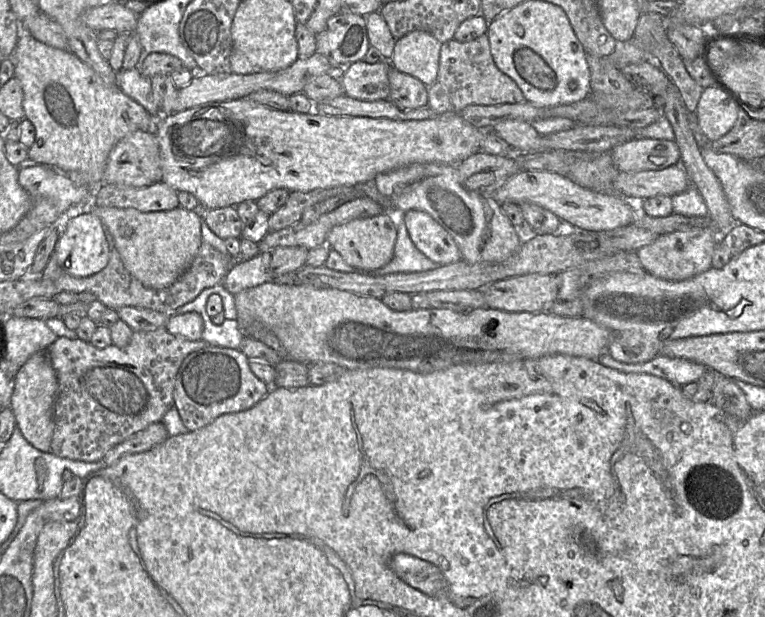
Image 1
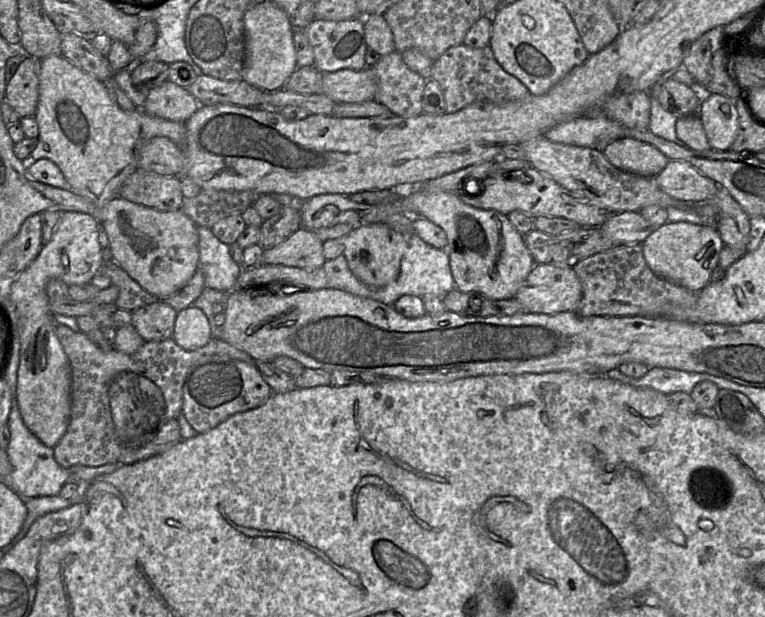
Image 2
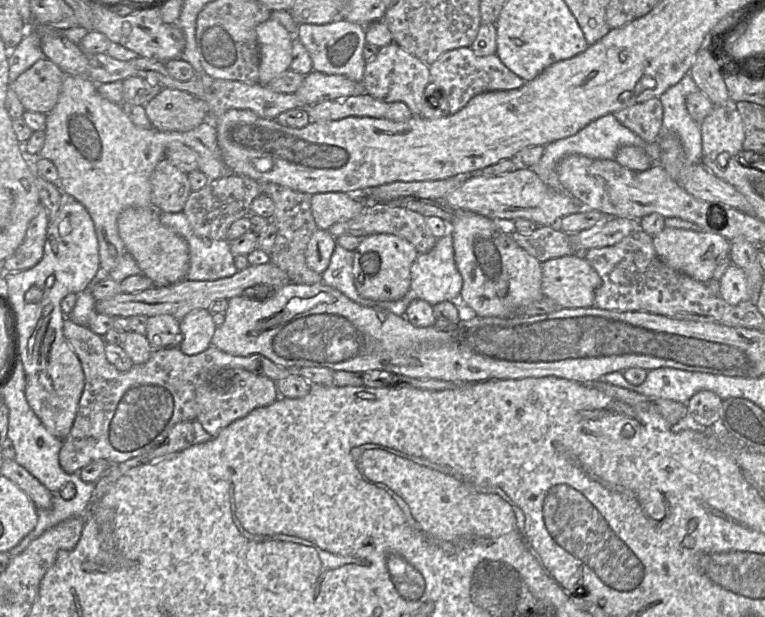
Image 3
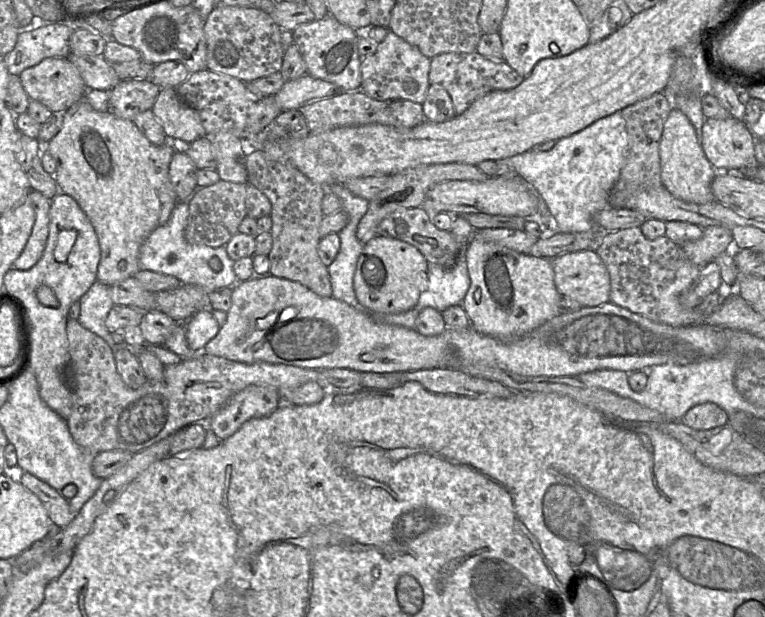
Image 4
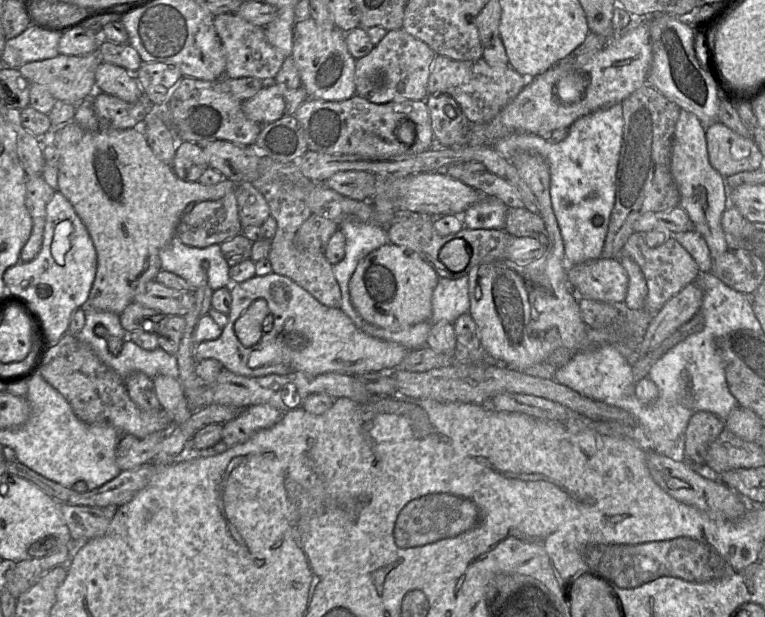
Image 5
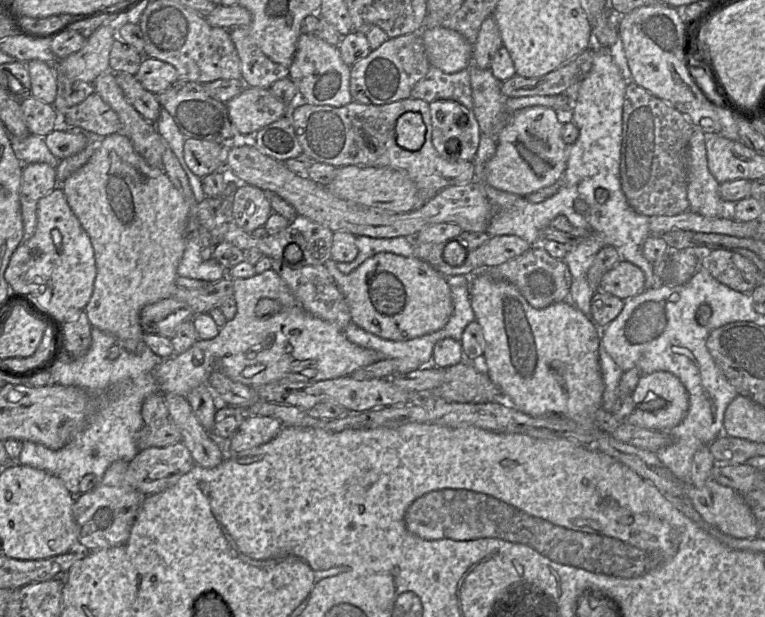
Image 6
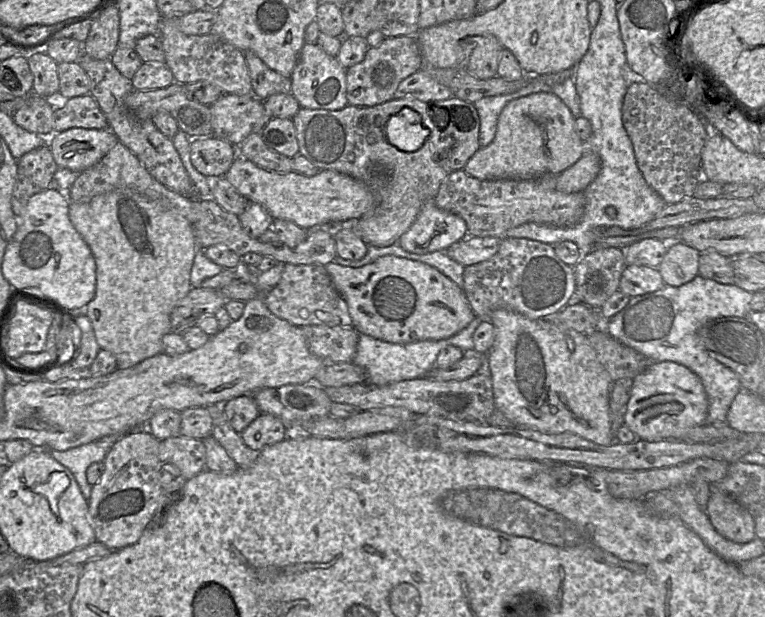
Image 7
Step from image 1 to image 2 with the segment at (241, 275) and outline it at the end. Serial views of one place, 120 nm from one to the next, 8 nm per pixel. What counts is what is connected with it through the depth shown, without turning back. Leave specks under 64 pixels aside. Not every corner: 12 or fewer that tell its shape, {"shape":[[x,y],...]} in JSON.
{"shape":[[301,227],[264,249],[260,264],[316,269],[323,241]]}

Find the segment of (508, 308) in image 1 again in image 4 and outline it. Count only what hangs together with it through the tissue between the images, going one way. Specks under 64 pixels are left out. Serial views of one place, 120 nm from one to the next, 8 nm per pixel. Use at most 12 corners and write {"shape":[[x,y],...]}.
{"shape":[[596,251],[552,259],[562,297],[582,307],[610,299],[610,276]]}

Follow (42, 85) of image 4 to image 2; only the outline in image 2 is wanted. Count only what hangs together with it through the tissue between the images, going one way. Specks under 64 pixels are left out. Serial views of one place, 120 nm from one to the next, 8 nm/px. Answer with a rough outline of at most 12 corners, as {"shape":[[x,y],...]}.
{"shape":[[27,56],[6,85],[5,102],[34,116],[40,60]]}

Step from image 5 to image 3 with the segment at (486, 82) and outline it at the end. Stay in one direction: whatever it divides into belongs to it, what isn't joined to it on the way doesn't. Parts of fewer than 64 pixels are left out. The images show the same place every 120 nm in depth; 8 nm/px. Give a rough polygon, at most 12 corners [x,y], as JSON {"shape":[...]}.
{"shape":[[471,47],[444,52],[429,65],[451,114],[480,93],[526,82],[496,54]]}

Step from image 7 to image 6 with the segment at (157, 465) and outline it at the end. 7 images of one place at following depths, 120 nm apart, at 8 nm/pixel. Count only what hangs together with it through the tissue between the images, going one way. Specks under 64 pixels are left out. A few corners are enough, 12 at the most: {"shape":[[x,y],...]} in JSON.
{"shape":[[114,461],[75,497],[80,549],[128,541],[146,498]]}

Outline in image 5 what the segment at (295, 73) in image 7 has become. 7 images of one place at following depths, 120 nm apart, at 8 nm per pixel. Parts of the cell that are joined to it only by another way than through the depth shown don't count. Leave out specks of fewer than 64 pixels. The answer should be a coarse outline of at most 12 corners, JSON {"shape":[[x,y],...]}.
{"shape":[[296,21],[291,55],[309,98],[355,95],[345,32]]}

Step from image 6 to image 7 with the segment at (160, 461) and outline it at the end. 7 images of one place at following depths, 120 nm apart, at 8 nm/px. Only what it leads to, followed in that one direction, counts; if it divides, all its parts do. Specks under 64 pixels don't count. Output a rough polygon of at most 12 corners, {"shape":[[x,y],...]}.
{"shape":[[202,439],[160,441],[163,469],[188,480],[206,469]]}

